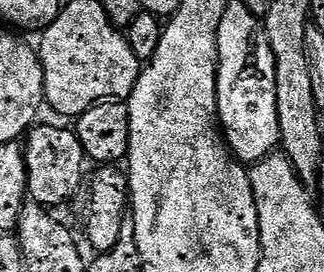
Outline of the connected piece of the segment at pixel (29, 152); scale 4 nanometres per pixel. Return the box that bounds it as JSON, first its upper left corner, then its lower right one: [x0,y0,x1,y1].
[23,124,87,207]

